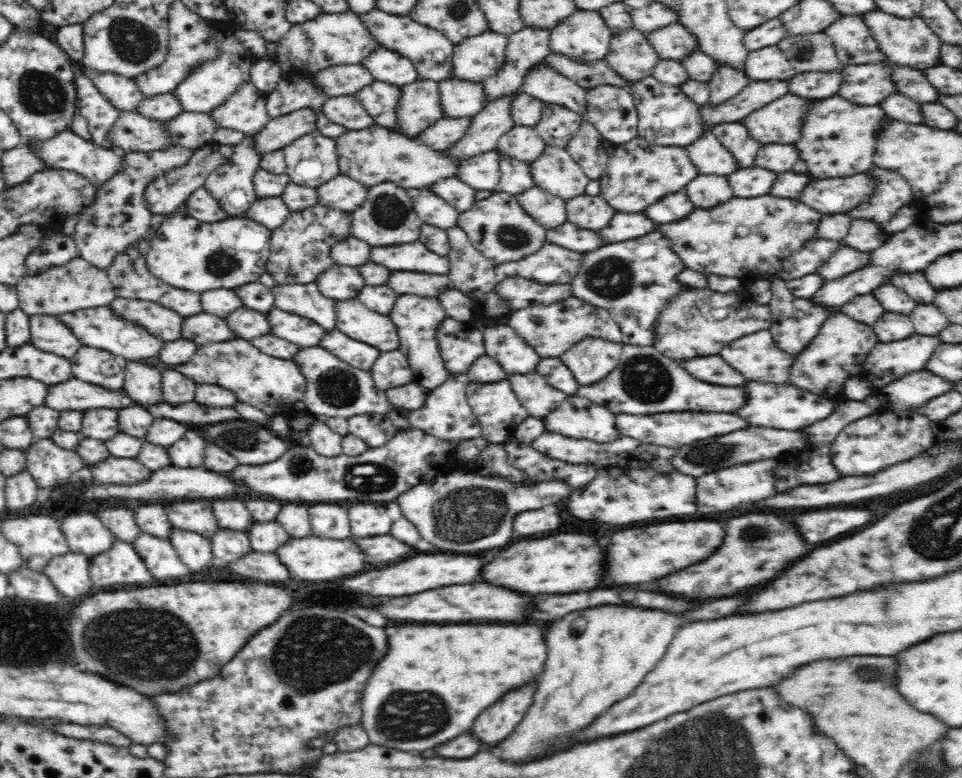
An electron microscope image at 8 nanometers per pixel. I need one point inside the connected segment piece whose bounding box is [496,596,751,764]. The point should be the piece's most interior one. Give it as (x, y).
(596, 657)

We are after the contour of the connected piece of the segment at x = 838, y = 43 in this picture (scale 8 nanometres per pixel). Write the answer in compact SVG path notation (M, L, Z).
M841 15L827 26L824 33L830 37L837 57L843 65L860 65L887 61L870 29L860 15Z

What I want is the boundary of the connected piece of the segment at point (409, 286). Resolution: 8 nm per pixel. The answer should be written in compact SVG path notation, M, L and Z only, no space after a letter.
M392 272L388 286L398 295L414 294L422 297L436 297L446 286L453 288L448 276L418 272Z

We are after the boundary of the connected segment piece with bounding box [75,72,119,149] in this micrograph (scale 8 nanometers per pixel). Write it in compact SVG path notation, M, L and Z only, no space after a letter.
M78 72L75 77L77 89L77 104L81 115L87 120L90 139L98 146L110 149L108 130L112 128L119 110L106 100L106 97L94 87L92 80L84 72Z

